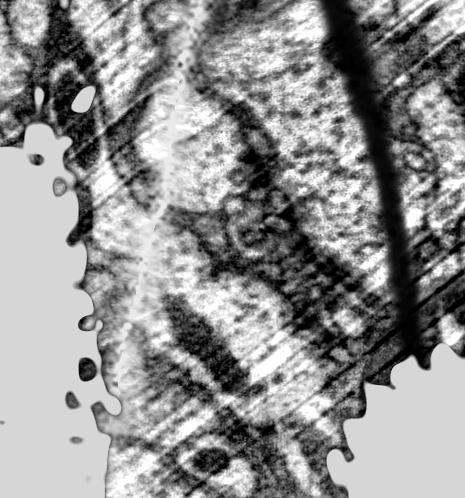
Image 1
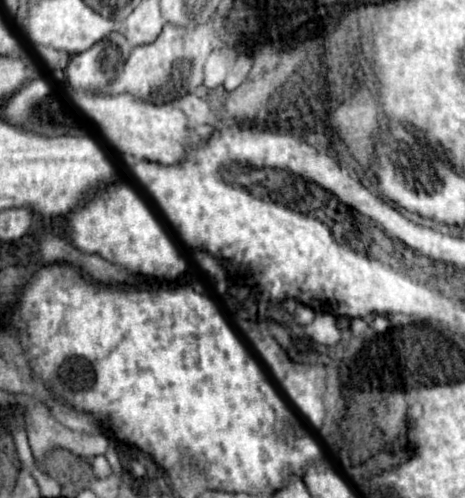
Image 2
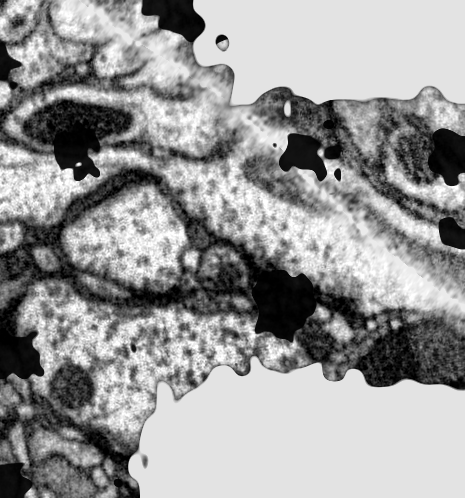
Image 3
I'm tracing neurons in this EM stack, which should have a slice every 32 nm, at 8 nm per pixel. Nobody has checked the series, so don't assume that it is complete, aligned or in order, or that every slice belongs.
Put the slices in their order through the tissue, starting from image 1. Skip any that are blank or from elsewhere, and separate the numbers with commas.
1, 3, 2

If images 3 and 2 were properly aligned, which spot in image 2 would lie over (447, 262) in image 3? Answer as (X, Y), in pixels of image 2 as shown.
(451, 270)

